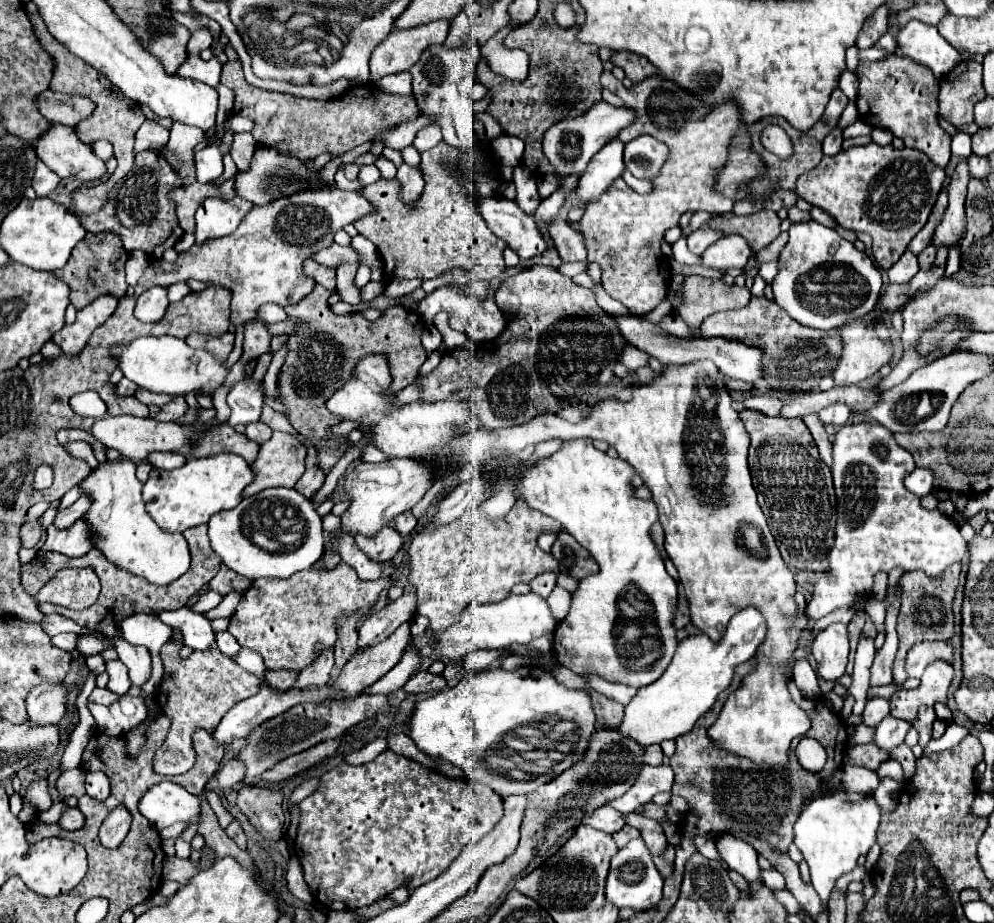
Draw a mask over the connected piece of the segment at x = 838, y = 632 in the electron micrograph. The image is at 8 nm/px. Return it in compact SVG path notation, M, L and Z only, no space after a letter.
M834 623L822 629L812 643L812 657L818 665L818 677L826 681L838 681L844 675L848 651L850 645L846 625Z

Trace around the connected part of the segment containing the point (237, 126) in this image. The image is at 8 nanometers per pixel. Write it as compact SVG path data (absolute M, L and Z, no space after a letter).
M234 115L224 122L224 134L228 130L232 130L233 133L240 133L251 132L252 129L253 122L246 117L241 117L239 115Z

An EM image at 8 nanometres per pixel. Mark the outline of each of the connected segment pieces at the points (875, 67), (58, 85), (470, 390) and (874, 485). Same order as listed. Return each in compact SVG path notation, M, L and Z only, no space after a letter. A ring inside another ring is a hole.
M888 55L882 61L864 61L858 65L858 113L864 121L884 127L900 137L906 147L922 151L938 167L950 161L952 137L938 125L938 79L926 67L918 67L912 59Z
M26 3L26 13L28 19L34 27L34 33L38 37L38 41L42 43L42 47L54 57L56 67L54 67L54 77L50 83L52 91L62 91L68 95L82 95L82 97L90 97L96 103L96 109L92 111L92 115L76 125L76 135L80 141L84 143L94 143L98 139L106 139L112 143L114 147L114 157L118 159L118 166L112 174L112 181L118 181L120 177L126 175L128 169L132 169L134 163L134 133L140 129L140 125L146 121L146 117L140 111L140 105L134 101L128 101L124 95L120 95L118 87L114 87L108 79L104 79L98 71L94 71L88 63L84 63L82 59L78 59L76 55L70 55L70 51L66 51L66 47L62 47L62 43L58 43L50 31L46 29L46 23L42 21L38 7L34 7L34 3Z
M538 263L520 271L518 275L502 279L500 287L494 291L494 301L510 315L502 335L490 343L478 345L474 355L464 349L446 351L440 365L430 371L428 377L418 373L418 379L414 379L414 385L422 387L418 401L468 401L482 427L512 427L526 423L540 413L558 413L562 407L580 403L582 395L596 391L592 385L594 379L610 383L612 365L628 343L618 333L614 321L596 305L590 289L578 287L566 275L560 275L556 269Z
M872 421L840 427L832 463L838 497L836 543L828 555L830 571L816 583L806 609L810 621L870 595L878 571L902 567L904 571L920 569L928 577L938 577L968 553L956 523L936 509L924 509L920 497L904 487L904 477L914 469L912 455L896 443L886 427Z

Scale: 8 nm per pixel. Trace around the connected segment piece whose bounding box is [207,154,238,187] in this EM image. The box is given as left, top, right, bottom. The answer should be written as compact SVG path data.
M225 154L223 156L223 165L225 168L224 173L218 179L208 182L207 183L208 185L214 185L215 187L219 187L226 180L233 177L236 174L236 172L238 171L230 154Z

